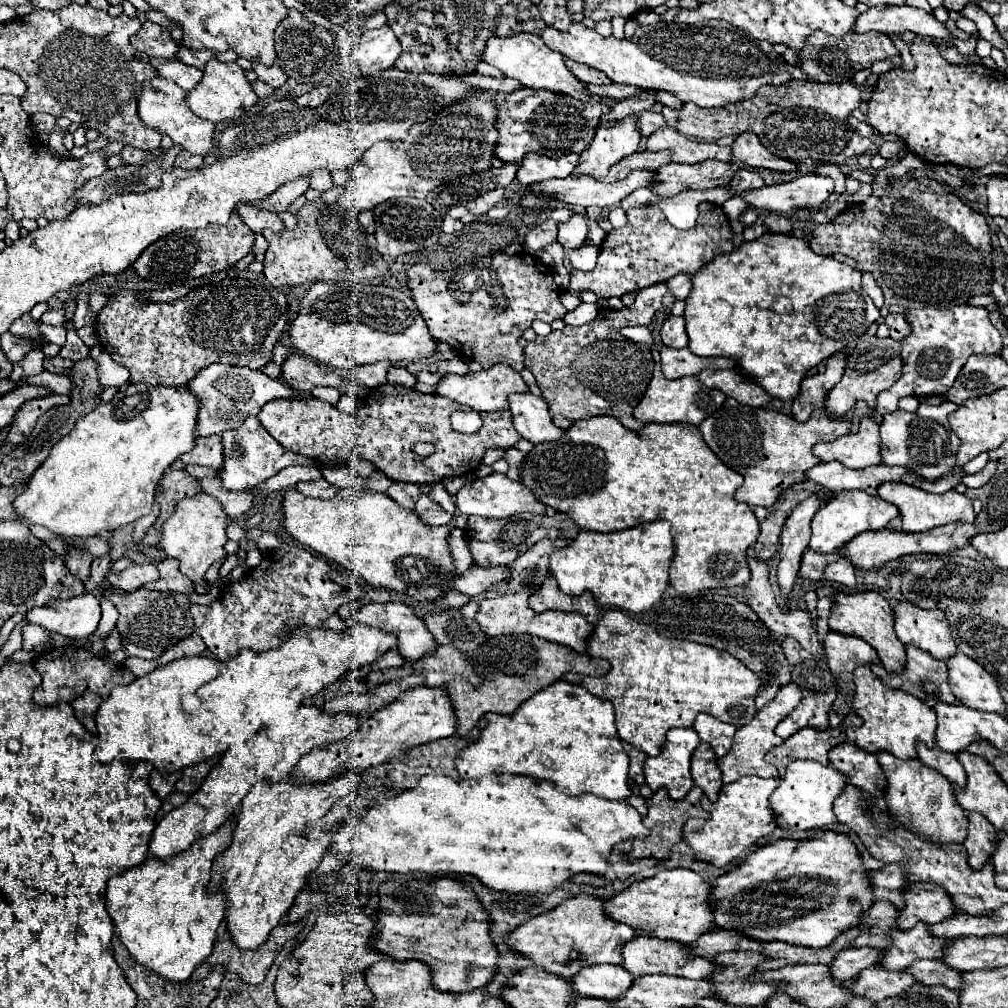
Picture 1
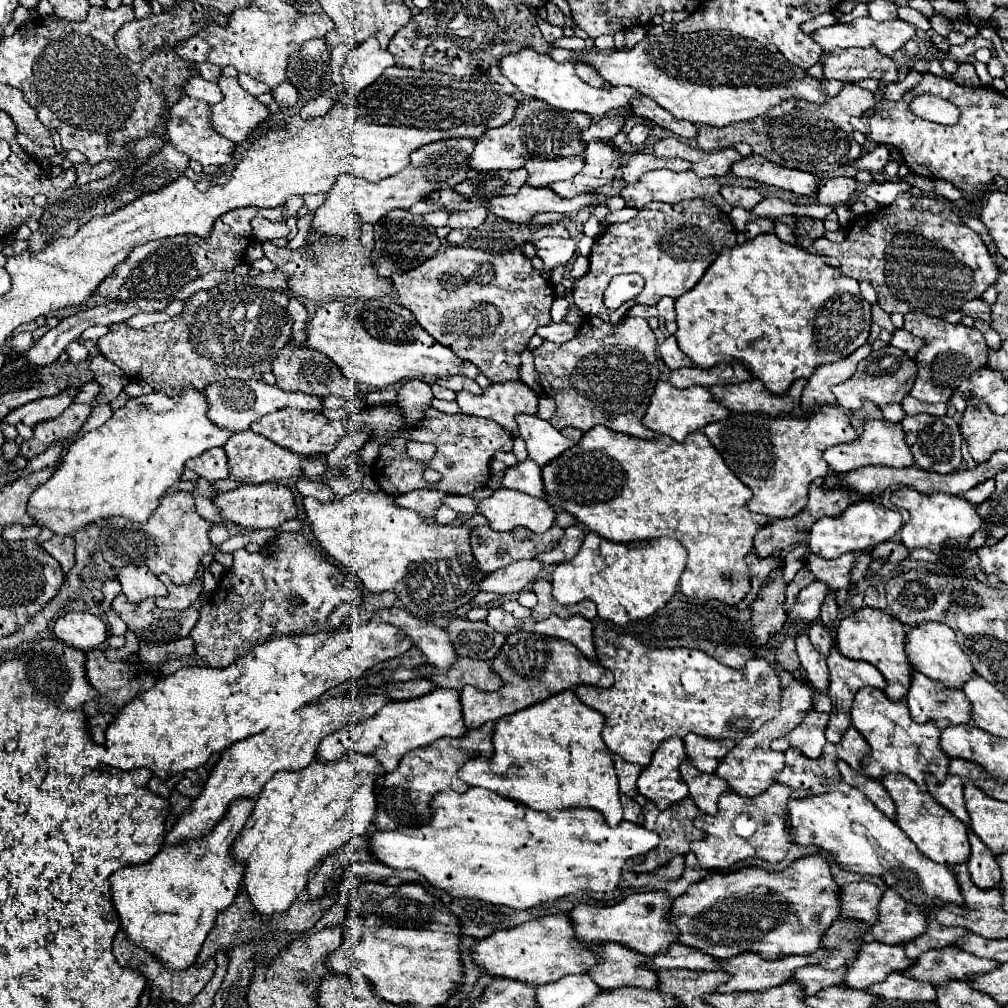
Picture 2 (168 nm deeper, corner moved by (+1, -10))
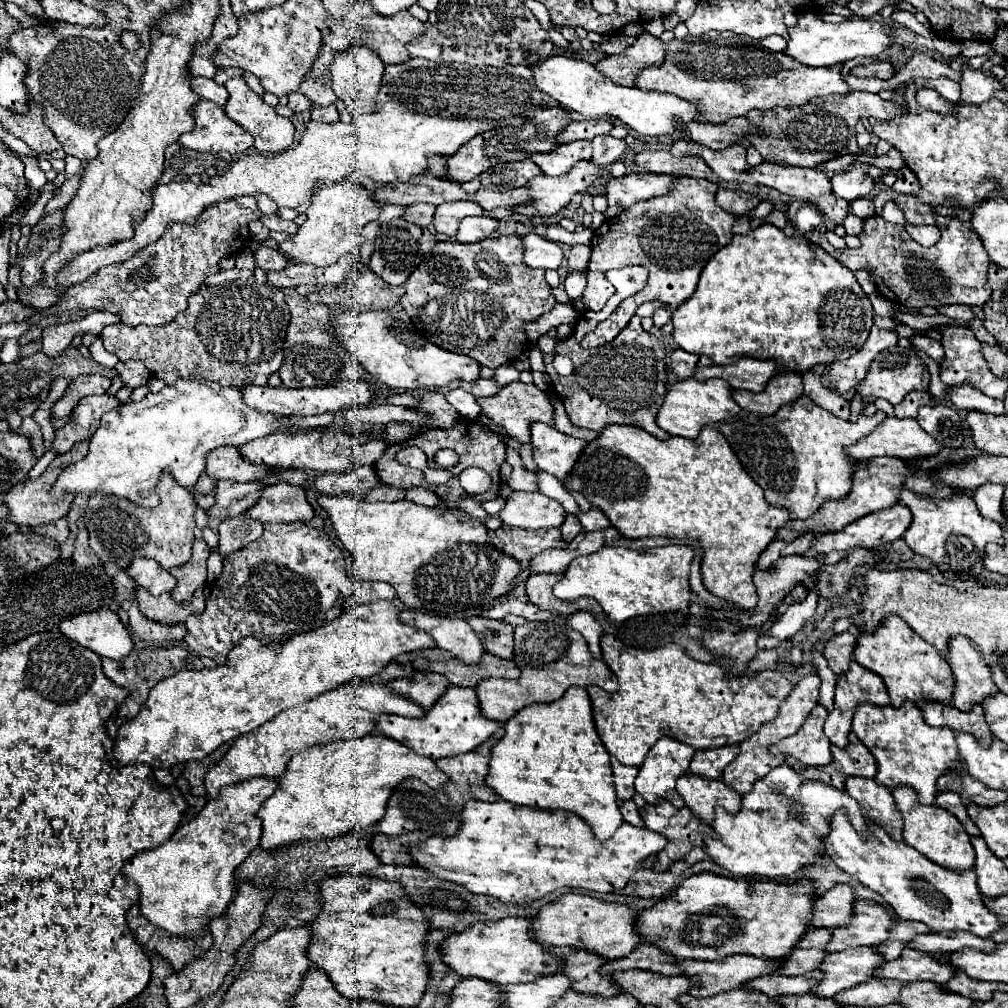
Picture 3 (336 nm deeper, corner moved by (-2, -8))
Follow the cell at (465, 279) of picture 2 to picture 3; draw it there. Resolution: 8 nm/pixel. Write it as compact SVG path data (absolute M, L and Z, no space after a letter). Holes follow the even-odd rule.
M515 235L483 239L479 243L441 241L431 253L427 253L427 257L423 257L403 287L405 295L401 297L401 307L423 337L447 351L467 355L491 369L509 365L525 353L529 341L523 325L527 321L535 321L555 305L551 287L545 281L545 271L531 269L523 263L523 241Z

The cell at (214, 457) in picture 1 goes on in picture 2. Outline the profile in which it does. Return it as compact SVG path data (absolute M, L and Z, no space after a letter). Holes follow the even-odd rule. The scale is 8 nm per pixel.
M214 447L204 451L200 457L190 459L186 463L186 469L192 469L200 477L208 481L218 481L218 479L228 479L228 465L226 465L226 453L222 447Z

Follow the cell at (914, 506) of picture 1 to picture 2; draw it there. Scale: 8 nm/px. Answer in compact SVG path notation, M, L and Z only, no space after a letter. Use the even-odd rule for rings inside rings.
M902 487L902 489L896 489L892 493L890 501L896 507L906 509L910 513L910 521L900 531L900 539L908 549L924 547L924 549L930 549L936 555L960 557L960 559L966 559L970 555L968 541L970 541L972 533L976 533L980 529L982 521L976 513L974 505L970 505L966 499L956 497L956 495L946 495L946 493L920 495L914 489Z

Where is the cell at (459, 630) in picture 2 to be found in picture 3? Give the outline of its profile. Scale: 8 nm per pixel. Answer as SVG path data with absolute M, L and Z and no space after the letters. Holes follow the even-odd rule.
M469 617L467 621L473 631L483 637L483 645L491 655L513 659L513 625L485 617Z

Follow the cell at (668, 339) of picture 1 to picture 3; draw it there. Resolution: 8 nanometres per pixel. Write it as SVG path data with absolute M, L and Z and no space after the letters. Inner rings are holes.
M677 349L673 351L673 373L679 377L679 379L689 379L691 373L697 369L697 367L705 367L713 365L713 362L708 357L699 357L699 355L691 355L683 349Z

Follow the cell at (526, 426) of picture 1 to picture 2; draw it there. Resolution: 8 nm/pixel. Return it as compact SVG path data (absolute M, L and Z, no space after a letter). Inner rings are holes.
M522 413L516 417L516 421L520 437L526 441L530 459L536 461L540 467L574 445L574 441L566 439L558 429L554 429L548 421L540 419L538 415Z

